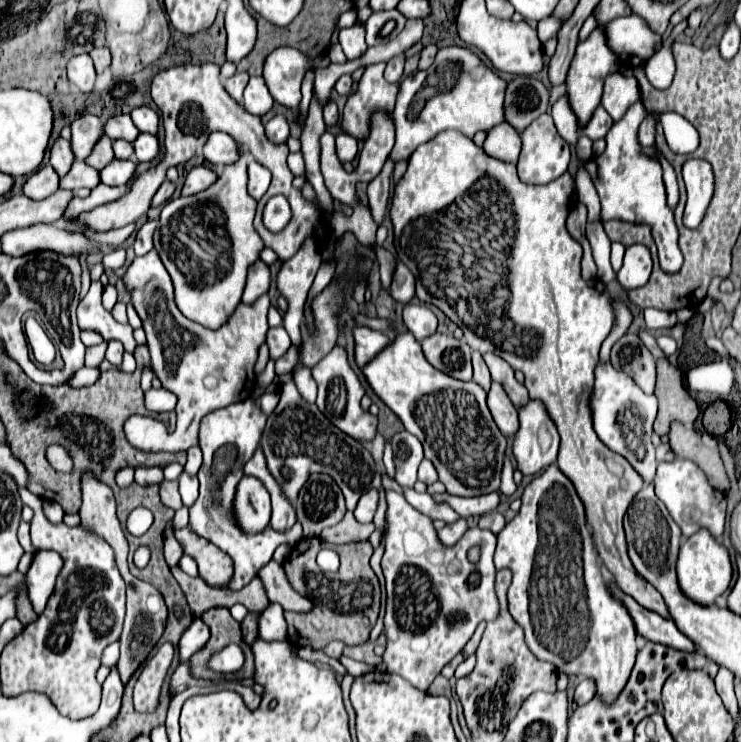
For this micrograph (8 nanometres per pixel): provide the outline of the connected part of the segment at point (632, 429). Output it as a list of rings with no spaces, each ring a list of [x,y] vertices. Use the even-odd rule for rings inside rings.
[[[607,360],[607,362],[599,362],[595,368],[595,386],[591,392],[589,406],[591,406],[591,416],[593,416],[593,428],[599,440],[609,450],[625,456],[629,464],[633,464],[633,468],[645,478],[645,484],[649,484],[655,478],[655,466],[657,466],[655,446],[651,442],[653,422],[657,418],[657,398],[653,394],[651,396],[645,394],[629,374],[617,372],[611,360]],[[639,444],[645,446],[643,456],[637,454]]]

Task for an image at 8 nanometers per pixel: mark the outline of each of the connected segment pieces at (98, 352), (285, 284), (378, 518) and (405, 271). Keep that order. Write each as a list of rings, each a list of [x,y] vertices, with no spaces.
[[[103,342],[99,346],[93,346],[93,348],[87,348],[85,364],[89,364],[89,362],[103,362],[103,358],[105,358],[105,346],[107,346],[107,342]]]
[[[309,236],[301,250],[287,262],[283,262],[279,276],[277,276],[277,288],[279,292],[289,300],[289,310],[283,318],[283,328],[291,336],[293,344],[301,342],[301,320],[305,310],[305,300],[309,294],[309,288],[313,284],[313,278],[321,266],[321,252],[317,248],[317,242],[313,236]]]
[[[382,488],[379,490],[379,506],[377,512],[375,513],[373,522],[375,524],[375,528],[381,530],[381,539],[384,531],[384,524],[385,524],[385,513],[387,510],[387,503],[386,503],[386,493],[385,490]]]
[[[397,262],[397,266],[395,266],[389,294],[393,300],[397,300],[401,304],[411,302],[411,298],[415,296],[415,276],[403,262]]]

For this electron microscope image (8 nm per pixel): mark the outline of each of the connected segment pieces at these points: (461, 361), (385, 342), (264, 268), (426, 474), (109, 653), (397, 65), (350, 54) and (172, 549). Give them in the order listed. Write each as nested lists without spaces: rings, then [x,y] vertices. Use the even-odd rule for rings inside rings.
[[[433,334],[421,342],[427,360],[441,372],[457,378],[457,380],[471,380],[473,366],[471,366],[471,348],[467,342],[457,340],[447,334]]]
[[[367,326],[355,328],[355,362],[359,366],[369,364],[383,348],[391,344],[391,338],[379,330],[371,330]]]
[[[257,260],[251,264],[249,274],[247,274],[247,286],[243,292],[243,304],[253,304],[261,294],[267,294],[271,286],[271,270],[265,262]]]
[[[423,460],[423,462],[421,462],[421,466],[419,466],[419,480],[425,482],[425,484],[433,484],[433,482],[437,482],[435,466],[433,466],[429,460]]]
[[[119,642],[109,644],[109,646],[105,648],[105,652],[103,652],[103,666],[113,668],[113,666],[117,664],[117,660],[119,660]]]
[[[405,54],[401,56],[395,56],[387,62],[387,68],[385,68],[385,80],[387,82],[399,82],[403,78],[403,66],[405,66]]]
[[[355,24],[351,28],[343,28],[339,32],[339,44],[345,50],[347,60],[357,60],[367,52],[367,42],[365,42],[365,28],[361,24]]]
[[[167,526],[164,530],[164,557],[167,560],[167,564],[173,568],[173,566],[177,566],[179,564],[179,560],[181,560],[181,556],[183,556],[183,546],[177,542],[174,536],[174,530],[169,530],[167,532]],[[165,534],[169,534],[169,536],[165,536]]]

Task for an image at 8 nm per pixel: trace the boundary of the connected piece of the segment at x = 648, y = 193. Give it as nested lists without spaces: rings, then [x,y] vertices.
[[[635,102],[627,114],[615,122],[605,136],[607,148],[601,156],[593,158],[585,168],[589,170],[595,188],[601,198],[601,220],[619,218],[633,224],[647,224],[651,226],[651,234],[659,248],[659,262],[661,268],[667,273],[675,273],[681,268],[684,258],[678,245],[678,229],[675,226],[673,210],[667,206],[665,184],[663,184],[663,170],[657,158],[643,154],[639,144],[637,132],[645,118],[645,106]]]

